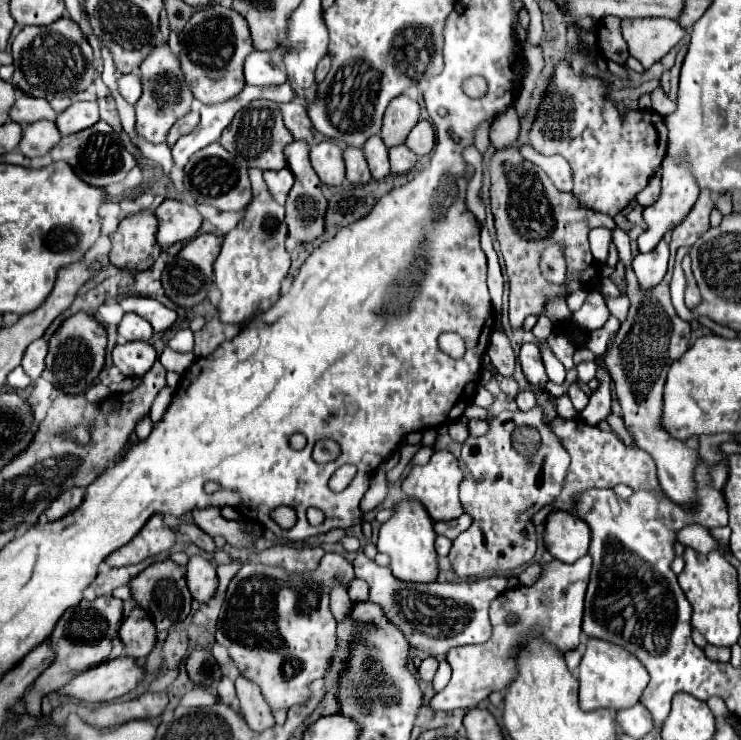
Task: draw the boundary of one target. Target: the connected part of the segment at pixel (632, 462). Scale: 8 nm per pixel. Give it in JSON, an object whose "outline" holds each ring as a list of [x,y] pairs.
{"outline":[[[557,416],[551,422],[547,422],[547,426],[551,428],[551,432],[555,432],[555,436],[563,444],[563,448],[569,452],[571,464],[569,464],[569,470],[567,470],[567,480],[563,482],[563,492],[551,504],[541,508],[533,516],[533,524],[543,524],[551,510],[571,512],[573,510],[573,504],[571,504],[573,494],[583,492],[587,488],[613,488],[615,484],[625,482],[633,490],[661,492],[661,486],[659,486],[659,480],[657,480],[657,474],[655,474],[653,458],[639,448],[627,448],[623,444],[623,440],[617,438],[613,432],[605,432],[597,426],[583,424],[583,420],[579,420],[579,416],[575,416],[571,420]]]}

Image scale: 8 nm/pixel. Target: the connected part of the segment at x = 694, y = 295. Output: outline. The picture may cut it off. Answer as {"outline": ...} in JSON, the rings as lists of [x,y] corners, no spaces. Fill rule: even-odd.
{"outline":[[[685,256],[682,260],[682,267],[688,283],[685,290],[685,304],[689,306],[689,308],[695,308],[695,306],[701,302],[701,294],[699,294],[699,288],[697,288],[697,284],[695,284],[691,264],[691,257]]]}

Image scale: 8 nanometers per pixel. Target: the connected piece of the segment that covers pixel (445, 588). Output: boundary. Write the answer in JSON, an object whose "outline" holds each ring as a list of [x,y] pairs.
{"outline":[[[357,552],[353,560],[355,576],[367,580],[371,586],[369,602],[381,604],[387,618],[397,624],[411,646],[431,656],[445,656],[449,648],[465,644],[481,644],[491,638],[489,622],[489,604],[501,592],[507,590],[505,576],[489,576],[473,582],[447,582],[447,584],[411,584],[397,580],[387,566],[375,564],[363,552]]]}

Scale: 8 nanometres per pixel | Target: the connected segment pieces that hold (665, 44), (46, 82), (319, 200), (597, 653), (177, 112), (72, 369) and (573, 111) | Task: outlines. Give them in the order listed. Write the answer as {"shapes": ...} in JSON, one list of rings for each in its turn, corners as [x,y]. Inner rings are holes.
{"shapes":[[[[663,17],[622,19],[621,31],[627,43],[629,54],[631,54],[633,58],[637,58],[637,60],[643,64],[645,70],[647,70],[651,64],[659,62],[659,60],[685,36],[685,30],[683,30],[681,26],[677,26],[677,22],[667,20],[667,18]]],[[[61,18],[47,26],[25,26],[13,40],[15,74],[11,84],[33,98],[65,98],[87,90],[93,84],[93,48],[77,22]]],[[[295,140],[285,148],[285,158],[287,158],[287,166],[291,168],[293,176],[295,176],[295,184],[287,196],[285,202],[285,222],[289,226],[289,238],[293,238],[299,244],[305,242],[313,242],[317,240],[323,232],[325,232],[325,214],[327,214],[327,198],[323,196],[321,190],[321,180],[315,174],[315,170],[311,168],[309,162],[309,144]]],[[[589,638],[587,650],[583,654],[583,660],[579,664],[579,700],[583,710],[599,710],[599,708],[609,708],[609,710],[623,710],[631,708],[639,702],[645,686],[649,684],[649,674],[643,668],[643,664],[625,648]]],[[[167,42],[157,44],[153,48],[153,52],[143,60],[139,70],[141,70],[143,94],[135,104],[135,114],[137,114],[135,132],[141,138],[145,138],[147,142],[159,144],[159,142],[165,142],[167,132],[175,124],[175,120],[179,120],[179,116],[185,116],[187,112],[191,112],[191,104],[195,98],[193,98],[193,92],[187,88],[179,58],[177,58],[177,54],[173,54],[173,50],[169,48]]],[[[77,312],[69,316],[49,340],[47,370],[43,372],[43,378],[49,380],[55,388],[63,390],[65,394],[83,394],[93,386],[93,378],[97,378],[99,372],[103,370],[105,348],[107,332],[101,326],[101,322],[87,312]]],[[[567,58],[559,60],[547,84],[535,122],[529,130],[529,144],[543,156],[565,156],[573,170],[573,196],[579,200],[579,206],[615,216],[629,206],[629,202],[649,184],[655,170],[661,166],[661,160],[667,152],[667,126],[663,124],[663,116],[655,110],[627,110],[621,116],[617,104],[609,100],[607,94],[609,84],[605,80],[577,74]]]]}

